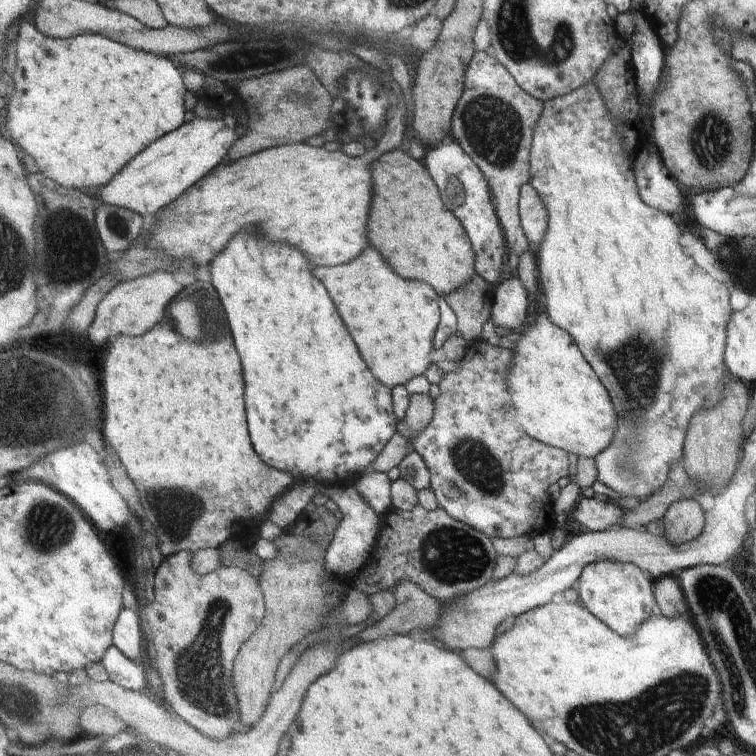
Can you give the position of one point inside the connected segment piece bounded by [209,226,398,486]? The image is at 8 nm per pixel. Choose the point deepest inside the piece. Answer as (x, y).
(314, 408)

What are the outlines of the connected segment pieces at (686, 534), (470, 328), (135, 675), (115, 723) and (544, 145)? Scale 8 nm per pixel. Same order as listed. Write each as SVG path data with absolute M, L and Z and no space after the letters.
M693 497L668 504L663 521L663 535L670 543L687 543L702 534L706 516Z
M477 273L472 280L470 286L466 285L443 297L453 308L458 318L458 330L469 344L481 339L484 324L491 319L494 306L493 300L487 298L489 294L485 294L487 288L482 283L482 277Z
M114 645L107 648L103 656L102 664L106 669L109 680L122 688L145 692L145 672L139 662L125 656L119 648Z
M102 705L87 707L81 713L80 725L87 736L103 734L110 738L124 731L128 726L115 712Z
M594 80L587 82L582 88L577 88L575 92L545 101L543 115L539 118L538 127L534 129L534 132L530 159L530 184L537 190L538 196L541 196L545 208L547 208L547 214L549 214L547 234L541 242L541 248L536 252L540 270L540 286L546 297L546 313L559 328L565 329L574 337L583 356L586 357L587 362L591 364L610 393L615 410L619 412L619 430L615 436L615 442L611 444L611 448L607 448L596 458L598 481L618 492L622 497L638 498L640 502L644 502L666 483L669 464L682 460L682 448L685 446L686 437L685 428L689 428L694 413L702 411L703 408L714 408L721 398L721 388L725 386L724 381L728 378L723 363L723 348L725 347L725 328L732 312L728 302L729 293L723 283L713 280L691 258L683 256L681 246L677 242L679 228L671 220L671 216L651 208L641 197L634 161L624 143L623 135L620 133L619 122L615 120L615 116L611 116L611 110Z

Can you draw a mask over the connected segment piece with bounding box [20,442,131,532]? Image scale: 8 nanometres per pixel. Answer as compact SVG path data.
M81 442L77 446L69 446L49 454L45 460L31 465L20 478L51 484L79 507L84 508L87 516L91 518L91 523L95 524L96 528L103 528L103 532L113 532L115 528L125 528L126 532L127 520L131 519L131 510L125 498L111 484L110 473L110 469L105 467L103 456L95 450L94 446Z

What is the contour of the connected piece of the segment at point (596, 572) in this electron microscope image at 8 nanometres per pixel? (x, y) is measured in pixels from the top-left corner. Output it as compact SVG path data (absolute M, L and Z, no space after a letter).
M603 560L589 564L579 578L578 595L582 604L613 628L619 637L633 636L635 630L656 612L655 600L651 596L652 578L633 563Z

